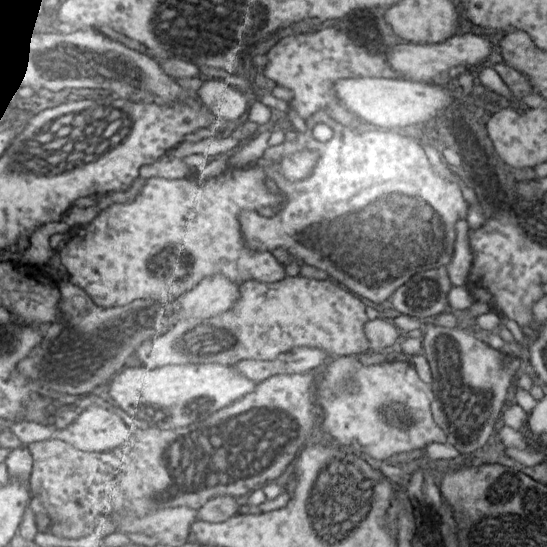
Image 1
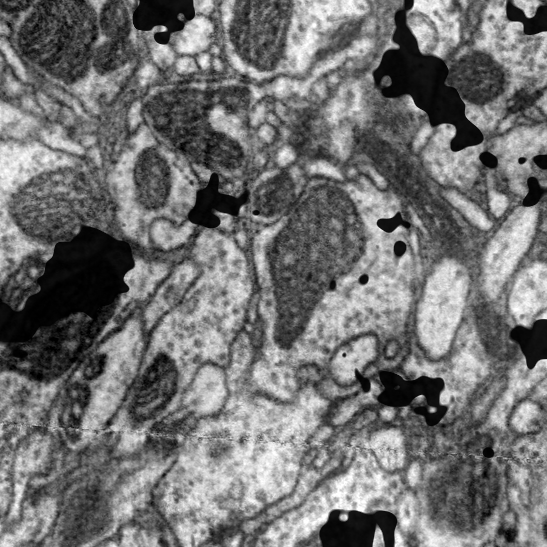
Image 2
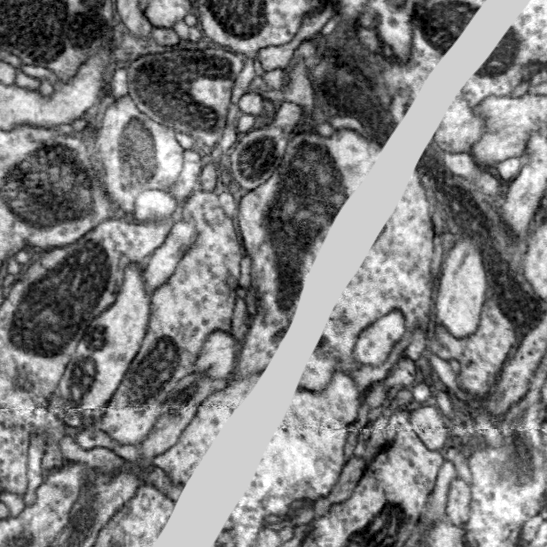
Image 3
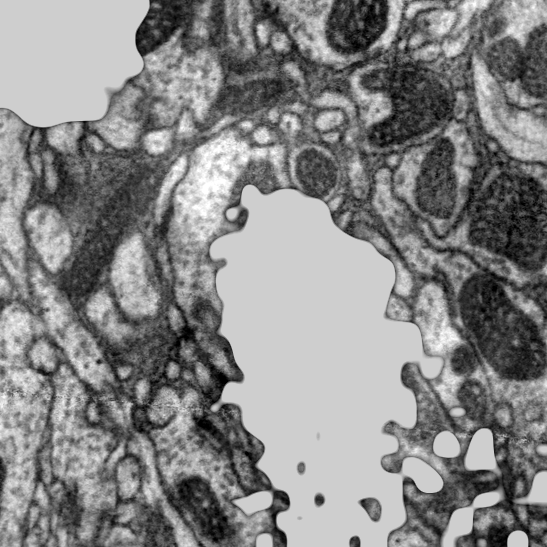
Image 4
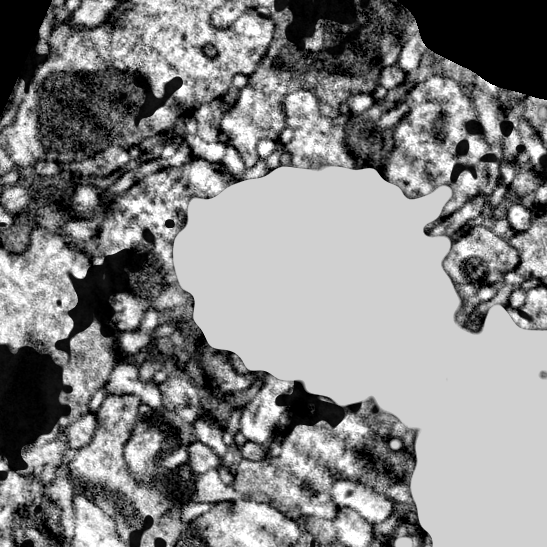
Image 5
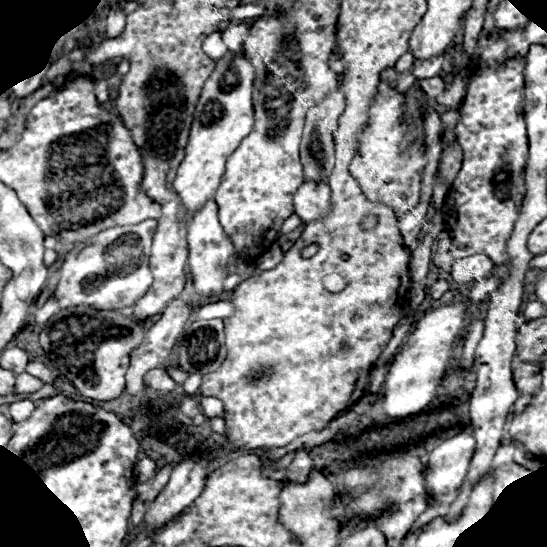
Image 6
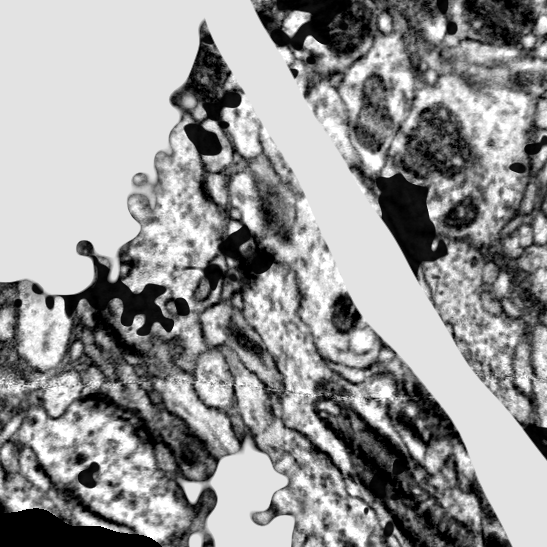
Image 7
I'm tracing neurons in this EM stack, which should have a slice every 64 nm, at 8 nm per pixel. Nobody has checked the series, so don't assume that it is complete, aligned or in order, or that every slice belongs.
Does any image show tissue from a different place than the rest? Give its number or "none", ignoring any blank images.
5

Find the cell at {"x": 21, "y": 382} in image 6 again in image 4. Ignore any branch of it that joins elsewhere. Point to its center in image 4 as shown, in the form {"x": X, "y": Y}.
{"x": 418, "y": 39}

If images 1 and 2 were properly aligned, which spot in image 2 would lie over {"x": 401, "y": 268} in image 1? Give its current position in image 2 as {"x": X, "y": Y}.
{"x": 291, "y": 225}

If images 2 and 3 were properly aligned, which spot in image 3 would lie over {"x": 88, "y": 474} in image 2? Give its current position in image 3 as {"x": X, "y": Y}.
{"x": 98, "y": 454}

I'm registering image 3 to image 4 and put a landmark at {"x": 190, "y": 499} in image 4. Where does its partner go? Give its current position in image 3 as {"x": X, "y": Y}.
{"x": 397, "y": 522}

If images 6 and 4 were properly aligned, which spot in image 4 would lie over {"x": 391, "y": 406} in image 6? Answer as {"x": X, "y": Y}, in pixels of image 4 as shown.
{"x": 135, "y": 252}

